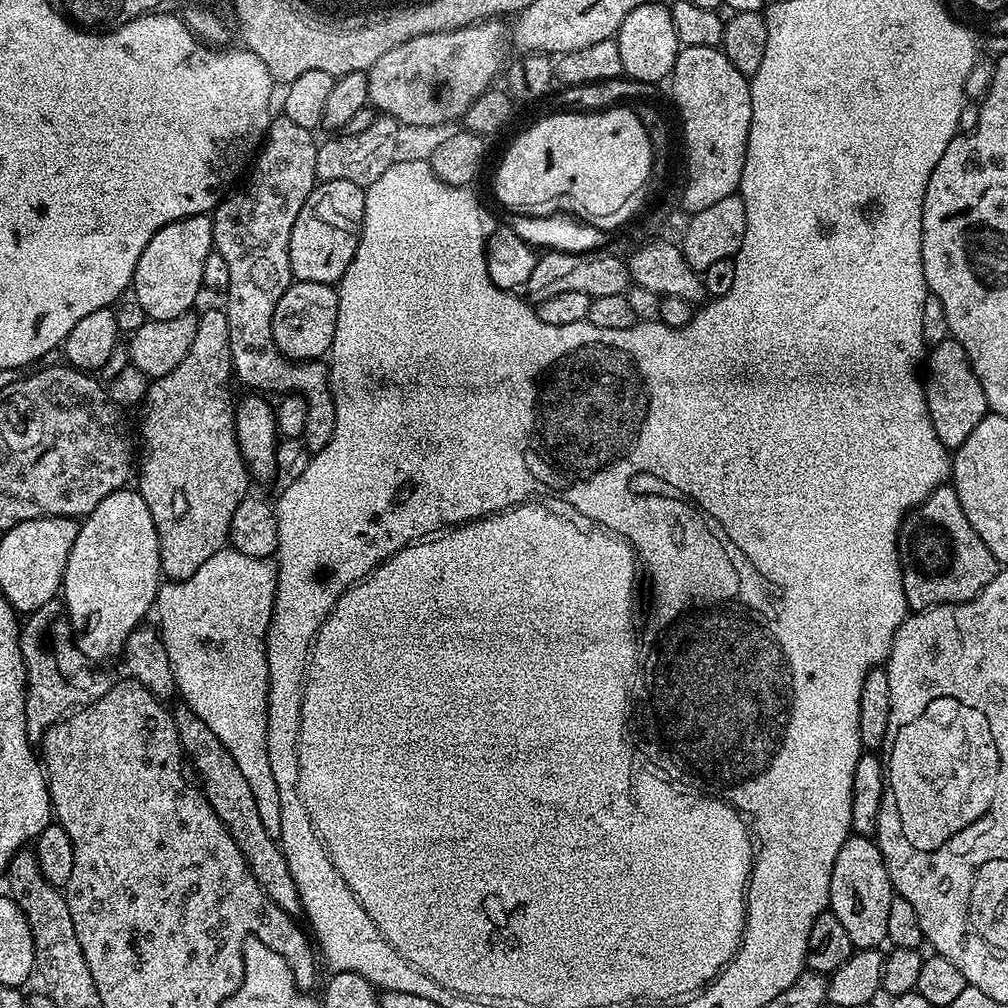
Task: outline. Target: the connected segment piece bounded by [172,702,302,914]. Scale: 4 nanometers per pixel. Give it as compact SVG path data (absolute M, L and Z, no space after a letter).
M180 702L178 706L173 707L172 713L175 718L175 728L178 730L180 744L184 748L185 755L189 761L195 766L200 780L204 782L202 791L207 800L211 804L211 808L218 814L220 820L227 826L227 830L231 837L234 838L235 845L242 851L243 857L246 858L247 864L251 868L251 873L254 874L255 880L262 886L264 892L272 901L275 902L284 912L296 914L301 911L300 900L297 898L297 887L294 886L294 880L290 875L290 868L286 863L286 858L282 854L279 843L275 840L273 833L270 833L265 828L265 823L262 822L258 811L257 800L254 794L251 793L250 782L243 777L242 770L238 767L238 762L231 757L229 750L222 745L218 736L214 734L206 722L202 718L194 714L191 707Z

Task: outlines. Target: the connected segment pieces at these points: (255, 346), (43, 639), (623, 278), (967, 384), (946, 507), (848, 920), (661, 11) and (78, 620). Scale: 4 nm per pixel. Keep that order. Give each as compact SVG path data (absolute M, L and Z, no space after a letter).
M282 114L275 115L269 121L262 147L251 165L252 173L251 168L247 173L248 181L237 192L229 191L211 213L212 243L215 251L226 258L226 266L230 266L226 311L234 376L248 390L264 390L260 388L268 388L272 384L273 353L270 351L270 333L274 306L278 306L278 298L282 298L282 294L294 280L290 266L290 230L294 226L294 218L298 218L298 210L302 210L306 198L318 183L315 172L318 140L313 136L311 129L300 126L298 122L293 122Z
M59 599L46 602L23 621L20 630L20 649L24 659L24 669L28 675L24 693L24 713L28 719L26 722L28 738L33 742L43 741L44 734L51 725L64 719L65 716L85 708L87 704L94 703L102 694L111 690L114 683L114 677L108 672L80 672L76 676L76 684L72 680L67 680L60 673L60 664L56 661L55 654L48 649L48 627L59 616L61 619L61 608L62 604Z
M545 251L539 257L530 273L526 285L526 296L529 301L539 302L546 298L554 298L558 294L566 294L570 290L578 290L578 294L590 297L623 296L629 290L628 284L633 283L628 273L627 263L616 256L607 256L607 251L591 252L559 252Z
M951 338L935 345L927 353L923 381L930 418L934 422L938 438L949 450L960 448L962 442L970 438L974 426L978 426L978 422L982 422L982 418L989 413L986 394L982 394L982 386L974 374L964 347Z
M941 486L919 505L920 520L933 524L940 533L920 552L920 568L916 564L904 568L904 593L912 610L933 608L936 604L963 604L972 600L996 577L998 561L978 538L974 526L966 518L952 486Z
M853 834L848 837L834 862L828 898L830 910L836 915L838 922L842 922L842 927L846 929L846 934L850 934L853 949L879 949L881 947L880 943L885 943L888 940L890 906L894 899L894 889L892 880L888 876L888 868L884 864L884 855L880 853L880 845L876 843L875 839L864 834Z
M642 2L622 22L614 37L618 54L622 54L624 76L629 80L640 80L642 83L659 85L659 80L667 81L672 75L676 56L680 53L681 43L674 30L672 13L660 4Z
M132 486L106 494L106 498L94 506L90 515L83 517L64 571L62 604L66 609L66 620L68 616L76 631L76 644L80 647L81 654L88 660L119 657L132 631L140 627L147 612L153 611L161 583L160 547L150 506L146 506L142 494Z

